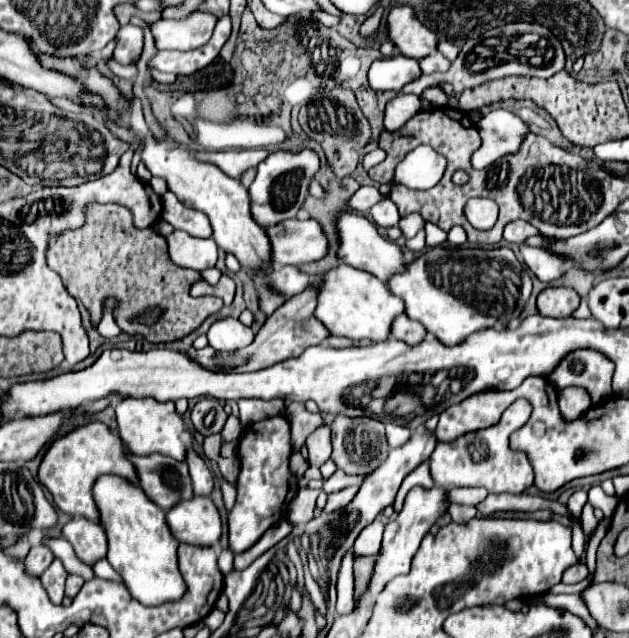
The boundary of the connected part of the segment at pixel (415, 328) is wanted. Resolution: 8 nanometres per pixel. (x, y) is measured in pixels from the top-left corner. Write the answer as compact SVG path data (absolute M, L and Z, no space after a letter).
M401 314L401 318L397 318L397 322L393 322L393 334L391 338L395 340L403 340L409 346L417 346L419 342L423 342L427 336L427 330L421 322L407 318L405 314Z

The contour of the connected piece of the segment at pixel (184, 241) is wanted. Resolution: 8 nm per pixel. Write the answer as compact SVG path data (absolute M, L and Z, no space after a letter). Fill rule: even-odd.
M175 230L171 236L167 236L167 242L171 260L181 268L203 272L207 268L215 268L217 264L217 244L213 238L201 240Z

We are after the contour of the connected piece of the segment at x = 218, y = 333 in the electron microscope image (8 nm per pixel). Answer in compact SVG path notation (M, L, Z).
M225 318L225 320L217 320L209 332L209 346L213 346L219 352L235 352L239 348L245 348L253 342L255 334L249 326L241 324L235 318Z

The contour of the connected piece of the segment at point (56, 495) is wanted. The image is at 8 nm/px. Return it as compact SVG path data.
M91 422L85 426L75 428L73 432L57 438L41 466L39 466L39 482L47 486L51 492L55 506L69 514L69 516L85 516L91 522L101 522L99 508L93 500L93 486L99 476L121 476L129 482L137 482L137 470L133 462L127 458L127 452L123 448L123 442L117 434L113 434L105 424L101 422Z

